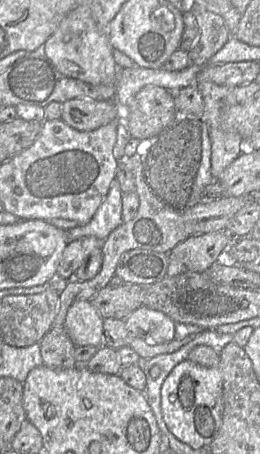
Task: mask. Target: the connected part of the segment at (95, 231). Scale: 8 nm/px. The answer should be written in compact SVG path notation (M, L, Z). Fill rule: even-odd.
M115 178L111 182L105 199L87 224L78 226L75 221L64 218L44 221L66 231L69 242L86 236L105 240L112 231L123 223L122 191L118 181Z

